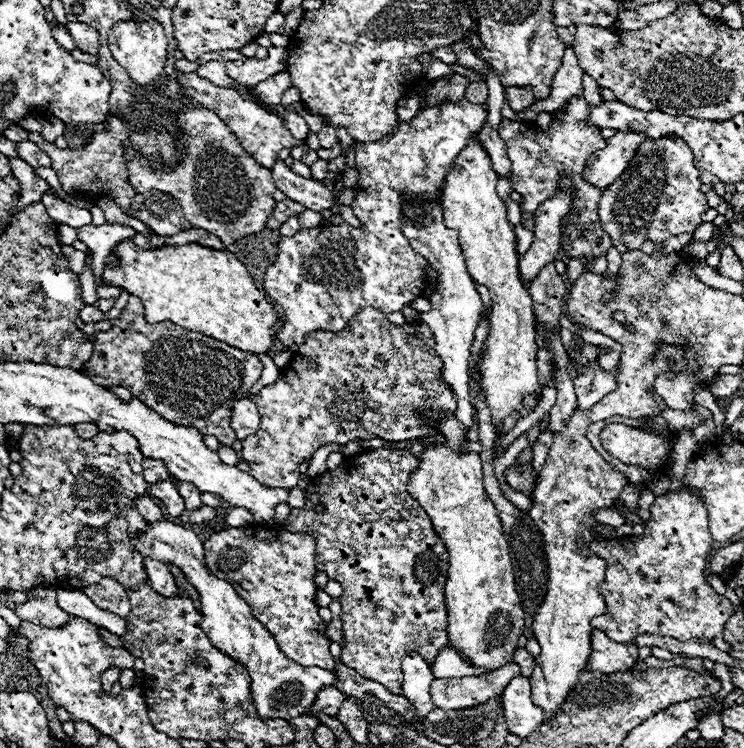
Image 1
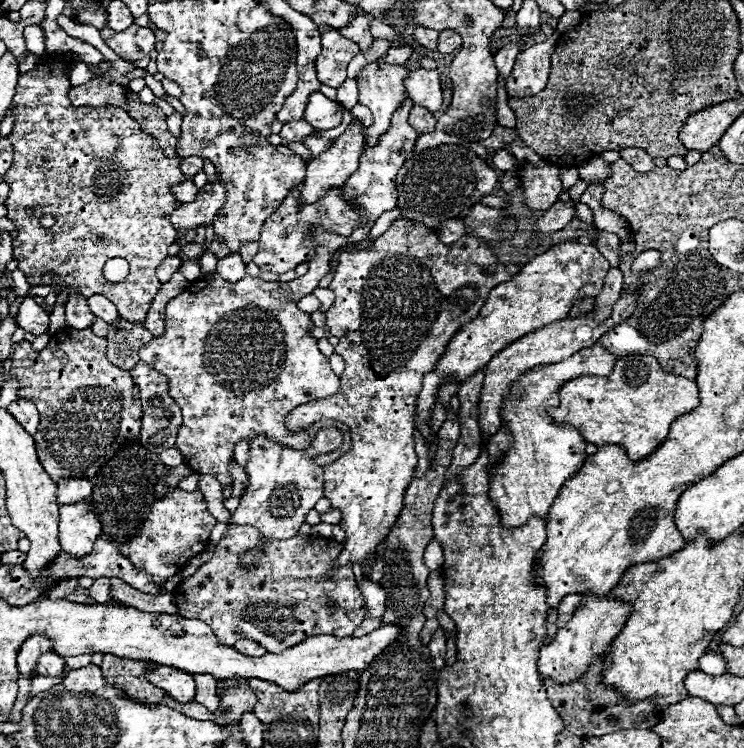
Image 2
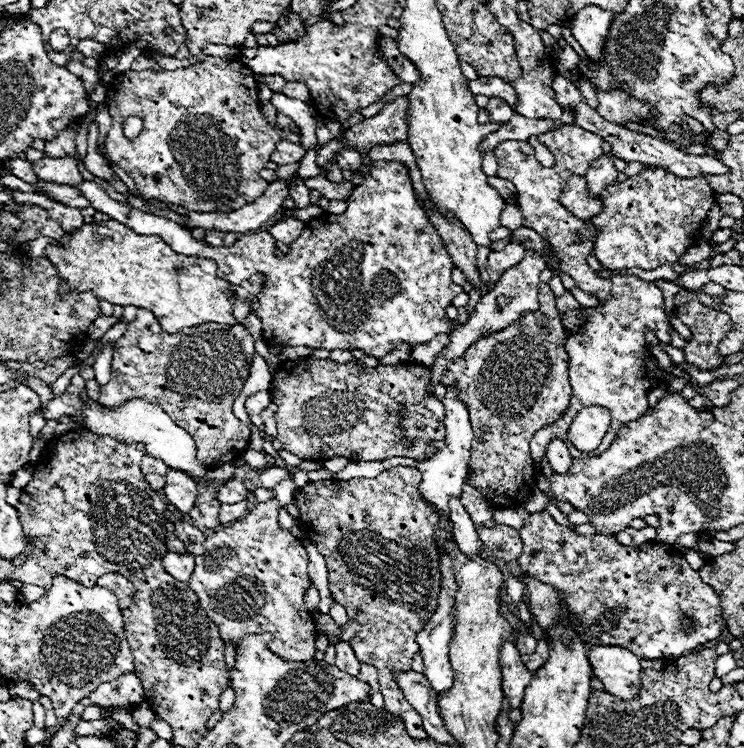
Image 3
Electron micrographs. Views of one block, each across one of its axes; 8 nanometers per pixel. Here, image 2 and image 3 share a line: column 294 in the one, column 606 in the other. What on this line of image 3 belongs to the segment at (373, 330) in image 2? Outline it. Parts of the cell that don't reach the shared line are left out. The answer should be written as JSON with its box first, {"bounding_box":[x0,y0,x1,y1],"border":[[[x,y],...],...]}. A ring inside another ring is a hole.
{"bounding_box":[568,406,610,450],"border":[[[588,406],[570,424],[568,440],[578,450],[596,450],[610,426],[610,412],[602,406]]]}

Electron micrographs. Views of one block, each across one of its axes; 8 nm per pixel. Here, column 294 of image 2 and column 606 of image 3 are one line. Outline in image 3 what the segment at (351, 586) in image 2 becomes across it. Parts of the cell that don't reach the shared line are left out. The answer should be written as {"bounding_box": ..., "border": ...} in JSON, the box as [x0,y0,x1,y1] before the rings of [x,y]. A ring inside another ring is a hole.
{"bounding_box":[518,510,726,658],"border":[[[546,510],[528,518],[528,524],[520,530],[520,538],[524,544],[518,558],[520,568],[546,584],[552,584],[568,608],[584,620],[582,640],[588,648],[596,644],[616,644],[632,650],[638,658],[672,658],[718,638],[726,626],[720,616],[720,596],[700,580],[698,572],[690,568],[684,554],[672,544],[652,540],[632,548],[618,544],[614,536],[582,536],[556,524]]]}

